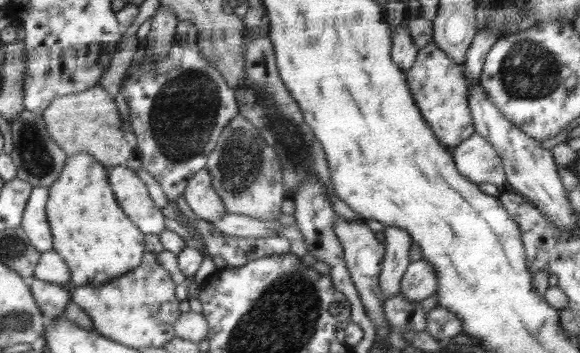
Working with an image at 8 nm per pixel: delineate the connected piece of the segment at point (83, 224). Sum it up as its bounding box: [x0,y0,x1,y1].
[49,151,145,286]

